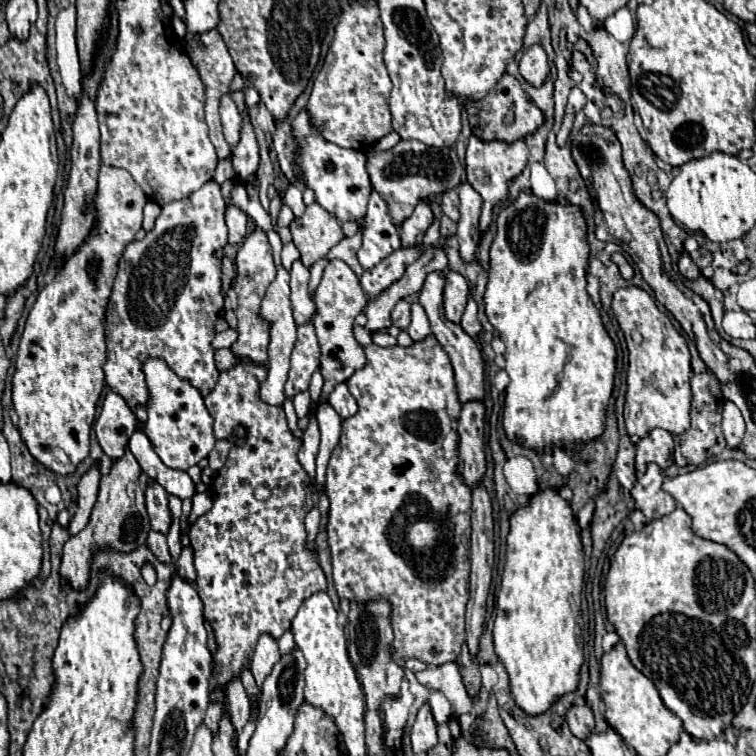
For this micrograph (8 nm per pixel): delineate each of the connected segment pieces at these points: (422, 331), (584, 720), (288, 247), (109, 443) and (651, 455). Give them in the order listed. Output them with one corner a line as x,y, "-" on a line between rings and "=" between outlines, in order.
412,303
412,321
410,321
406,331
414,341
420,341
420,339
430,335
430,323
428,323
428,317
426,317
422,305
=
574,703
568,713
566,713
566,721
570,731
578,737
578,739
586,739
592,729
594,729
594,717
592,717
592,709
586,703
=
286,243
284,249
282,249
282,265
284,265
284,269
288,271
290,265
292,265
296,259
300,259
300,253
298,253
296,245
294,245
294,243
=
110,391
104,399
102,413
94,425
94,431
100,441
100,447
112,461
114,457
122,457
134,429
136,429
134,413
120,395
=
652,429
636,445
636,471
638,471
638,475
642,475
646,471
648,463
656,463
660,469
668,469
674,463
672,449
674,449
672,435
664,429

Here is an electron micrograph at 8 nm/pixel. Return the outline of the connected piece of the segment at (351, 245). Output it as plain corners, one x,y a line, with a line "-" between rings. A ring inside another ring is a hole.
362,229
354,237
344,237
338,245
334,245
326,255
326,259
328,261
336,258
344,259
354,269
354,273
360,277
364,272
362,267
358,265
358,259
356,259
356,251
358,251
360,243
362,243

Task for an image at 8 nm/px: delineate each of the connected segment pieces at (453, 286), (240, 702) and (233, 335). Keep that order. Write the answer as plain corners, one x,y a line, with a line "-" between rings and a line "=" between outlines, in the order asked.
446,271
446,287
444,287
444,311
450,321
460,323
462,313
468,303
468,281
454,271
=
234,677
234,681
230,681
230,685
226,685
226,695
228,695
228,707
230,707
230,715
232,715
232,723
234,723
234,739
236,739
238,733
242,731
242,727
250,719
252,703
250,703
250,697
248,697
240,677
=
228,327
226,331
222,331
222,333
218,333
218,335
214,337
212,345
214,345
216,349
222,349
222,347
230,347
236,339
238,339
238,331
232,329
232,327

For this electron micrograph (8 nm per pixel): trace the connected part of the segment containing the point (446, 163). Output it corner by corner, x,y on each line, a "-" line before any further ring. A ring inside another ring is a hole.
400,141
396,147
376,153
366,163
372,187
386,199
390,207
390,217
394,225
400,225
410,213
414,205
426,197
436,197
448,189
458,189
464,165
460,163
456,151
452,147
434,149
420,141

